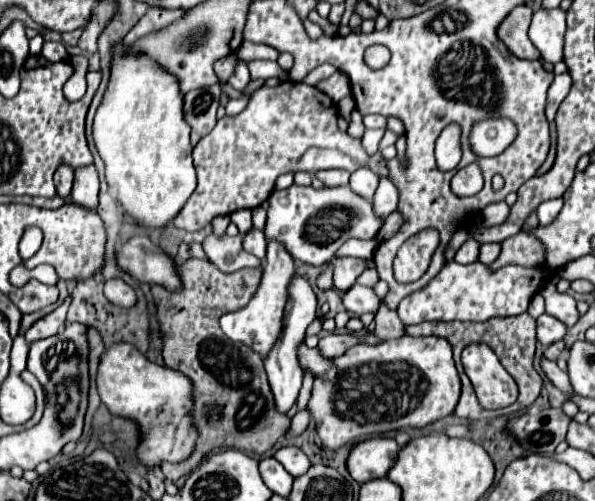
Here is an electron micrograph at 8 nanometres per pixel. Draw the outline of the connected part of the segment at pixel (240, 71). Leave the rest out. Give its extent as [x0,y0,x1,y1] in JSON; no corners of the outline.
[228,61,250,91]

